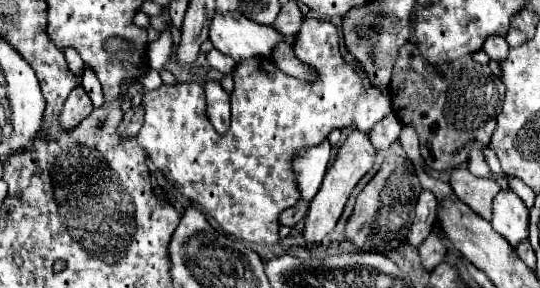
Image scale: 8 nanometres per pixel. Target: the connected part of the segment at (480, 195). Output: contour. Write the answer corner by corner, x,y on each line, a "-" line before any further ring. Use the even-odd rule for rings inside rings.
455,169
451,175
451,187
457,199
467,203
483,219
491,221
493,199
501,191
501,187
495,181
479,179
471,175
467,169

